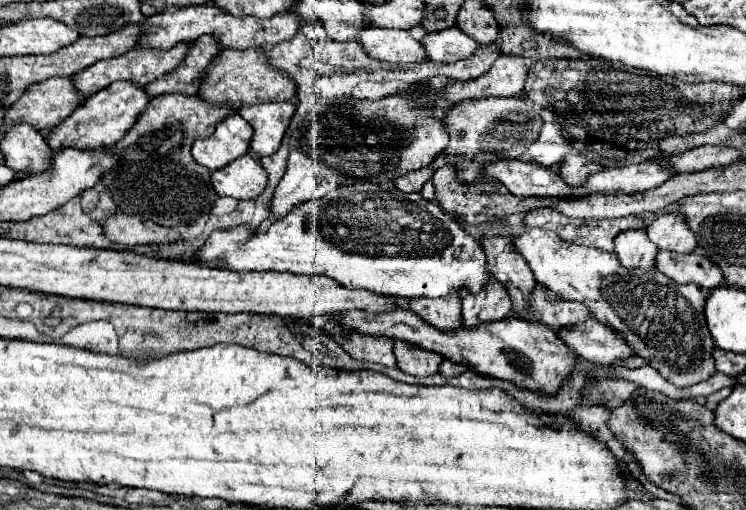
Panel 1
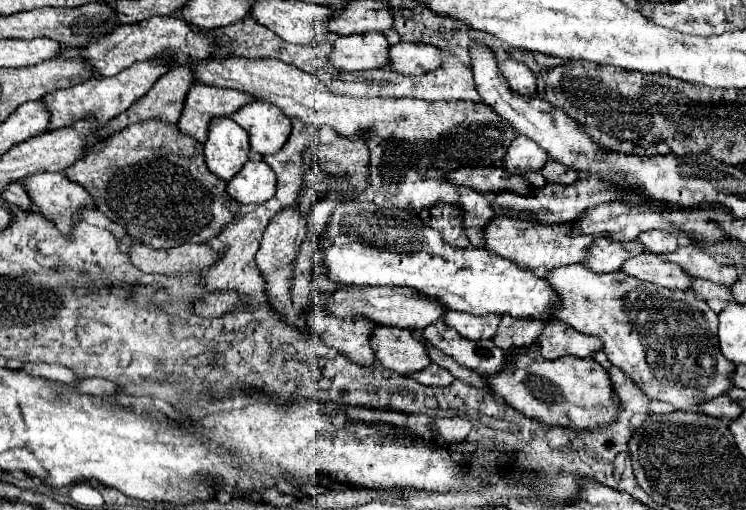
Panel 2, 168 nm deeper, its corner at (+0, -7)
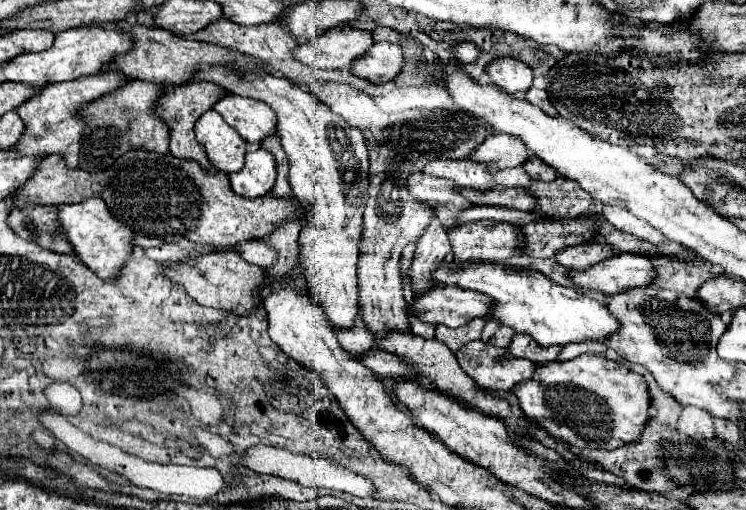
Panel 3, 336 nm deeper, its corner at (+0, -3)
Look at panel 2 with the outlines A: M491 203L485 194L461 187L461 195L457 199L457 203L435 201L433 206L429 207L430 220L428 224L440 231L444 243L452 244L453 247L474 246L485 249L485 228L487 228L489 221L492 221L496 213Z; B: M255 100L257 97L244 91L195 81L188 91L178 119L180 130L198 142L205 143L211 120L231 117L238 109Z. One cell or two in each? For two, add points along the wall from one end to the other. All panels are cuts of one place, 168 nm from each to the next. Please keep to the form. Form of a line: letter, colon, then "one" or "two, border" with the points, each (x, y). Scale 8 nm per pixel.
A: two, border (457, 203), (461, 211), (464, 234), (471, 245)
B: one

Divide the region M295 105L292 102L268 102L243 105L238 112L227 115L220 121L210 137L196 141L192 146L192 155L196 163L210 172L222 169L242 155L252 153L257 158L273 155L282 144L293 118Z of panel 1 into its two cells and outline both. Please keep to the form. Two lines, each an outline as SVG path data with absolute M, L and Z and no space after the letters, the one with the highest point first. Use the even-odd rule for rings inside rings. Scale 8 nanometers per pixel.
M288 101L243 105L237 114L253 129L250 153L257 158L276 153L288 132L294 111L295 105Z
M237 112L232 115L227 115L222 121L220 121L216 127L214 133L210 137L196 141L192 146L192 155L196 163L203 165L210 172L222 169L226 165L232 163L232 161L238 159L242 155L250 153L250 142L253 136L253 129L246 120L242 119Z

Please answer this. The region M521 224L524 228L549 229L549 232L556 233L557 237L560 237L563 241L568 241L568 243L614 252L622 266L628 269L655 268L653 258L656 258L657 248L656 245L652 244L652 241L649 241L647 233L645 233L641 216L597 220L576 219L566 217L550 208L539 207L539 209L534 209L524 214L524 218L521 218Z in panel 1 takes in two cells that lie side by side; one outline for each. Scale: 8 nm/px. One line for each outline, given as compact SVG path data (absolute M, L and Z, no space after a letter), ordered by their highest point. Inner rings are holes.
M539 207L528 211L521 218L521 224L524 228L541 228L549 229L549 232L556 233L557 237L568 241L568 243L575 243L575 245L584 245L594 247L595 249L603 249L604 251L614 252L614 237L618 233L632 229L643 228L643 219L641 216L626 216L615 219L576 219L573 217L566 217L562 213L558 213L550 208Z
M645 228L618 233L614 237L614 254L622 266L628 269L655 268L656 245L649 241Z

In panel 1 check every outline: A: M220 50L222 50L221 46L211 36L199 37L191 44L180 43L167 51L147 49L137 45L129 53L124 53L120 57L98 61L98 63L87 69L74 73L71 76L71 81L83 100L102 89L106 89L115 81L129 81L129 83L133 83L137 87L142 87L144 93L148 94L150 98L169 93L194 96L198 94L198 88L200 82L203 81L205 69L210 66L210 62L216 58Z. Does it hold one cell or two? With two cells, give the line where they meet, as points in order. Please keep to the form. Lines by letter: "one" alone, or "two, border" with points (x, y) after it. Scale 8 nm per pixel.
A: two, border (191, 44), (185, 52), (182, 62), (168, 72), (154, 78), (143, 88)

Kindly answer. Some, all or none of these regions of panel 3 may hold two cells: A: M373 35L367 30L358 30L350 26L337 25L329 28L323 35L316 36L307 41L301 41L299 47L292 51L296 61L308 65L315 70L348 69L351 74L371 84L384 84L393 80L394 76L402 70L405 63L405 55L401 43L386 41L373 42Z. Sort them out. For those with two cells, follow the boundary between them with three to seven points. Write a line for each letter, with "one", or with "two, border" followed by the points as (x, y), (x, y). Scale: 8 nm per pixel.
A: two, border (373, 42), (349, 66), (349, 69)

